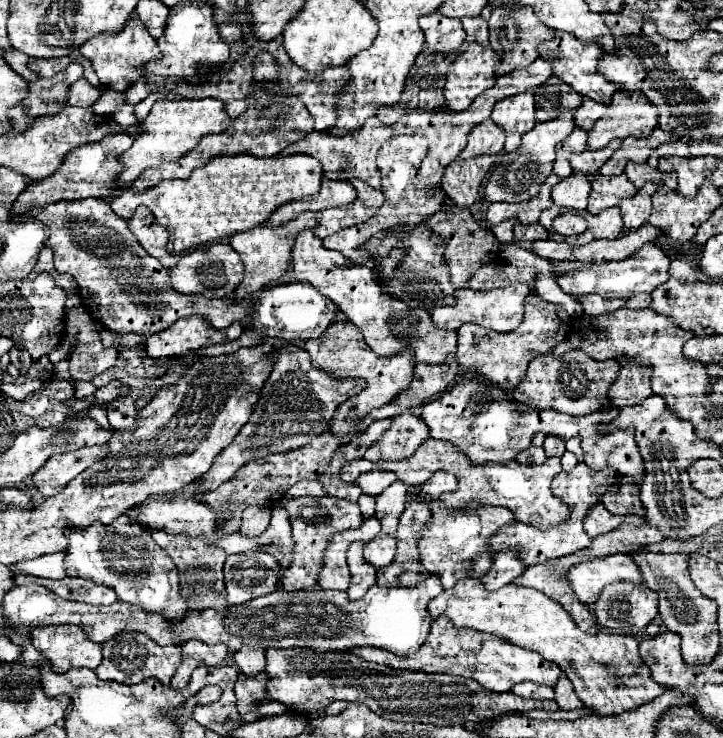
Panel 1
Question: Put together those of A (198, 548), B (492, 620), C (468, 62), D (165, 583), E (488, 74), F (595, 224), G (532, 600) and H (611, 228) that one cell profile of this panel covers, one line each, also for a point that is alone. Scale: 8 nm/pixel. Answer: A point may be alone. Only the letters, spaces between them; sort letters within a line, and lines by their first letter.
A
B G
C E
D
F H

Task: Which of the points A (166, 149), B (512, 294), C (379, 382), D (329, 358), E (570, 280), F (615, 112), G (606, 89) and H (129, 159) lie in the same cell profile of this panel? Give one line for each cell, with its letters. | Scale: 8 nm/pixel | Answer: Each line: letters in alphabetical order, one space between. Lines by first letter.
A H
B
C D
E
F
G

